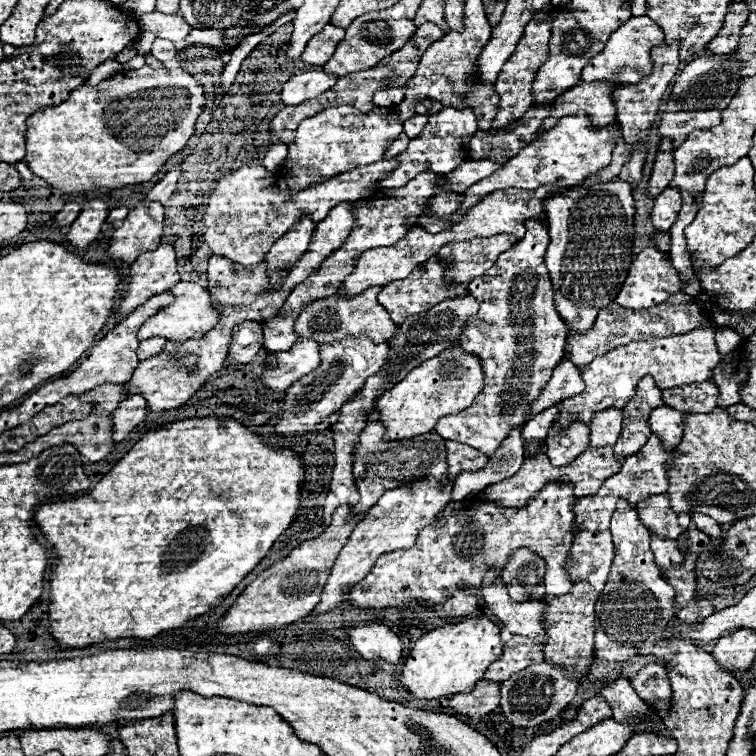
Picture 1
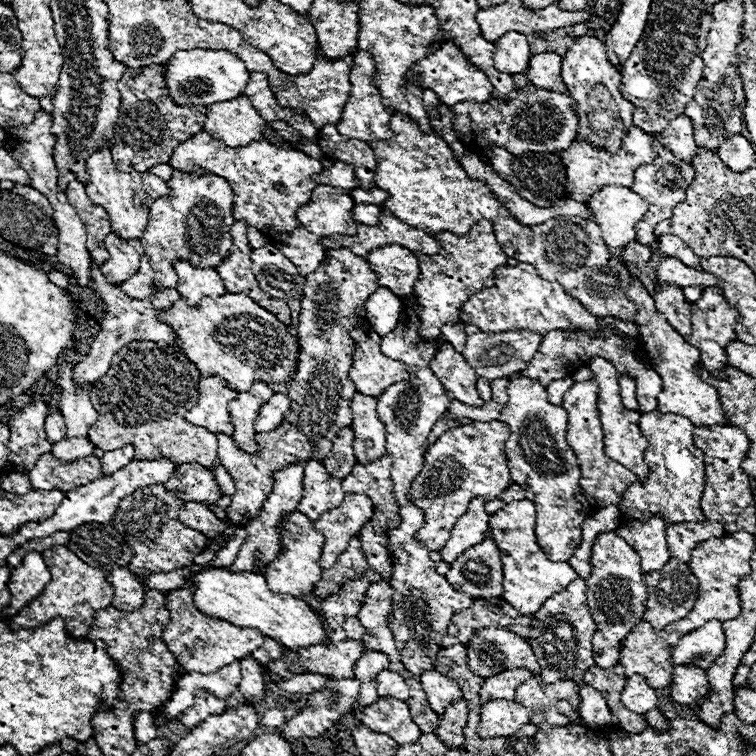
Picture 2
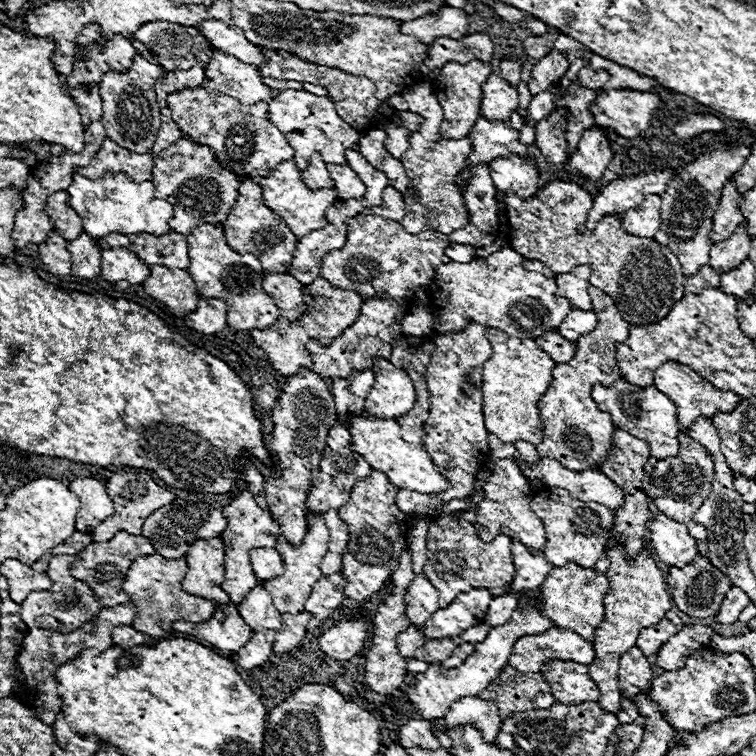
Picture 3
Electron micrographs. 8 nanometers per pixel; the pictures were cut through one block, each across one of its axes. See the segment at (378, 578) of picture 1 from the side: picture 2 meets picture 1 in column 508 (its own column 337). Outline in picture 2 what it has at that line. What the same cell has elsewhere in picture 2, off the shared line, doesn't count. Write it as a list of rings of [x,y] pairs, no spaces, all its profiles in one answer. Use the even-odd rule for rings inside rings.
[[[346,494],[344,502],[336,510],[328,510],[322,514],[314,526],[324,534],[324,550],[320,556],[320,566],[332,568],[348,546],[352,534],[360,532],[360,528],[370,520],[372,500],[364,494]]]

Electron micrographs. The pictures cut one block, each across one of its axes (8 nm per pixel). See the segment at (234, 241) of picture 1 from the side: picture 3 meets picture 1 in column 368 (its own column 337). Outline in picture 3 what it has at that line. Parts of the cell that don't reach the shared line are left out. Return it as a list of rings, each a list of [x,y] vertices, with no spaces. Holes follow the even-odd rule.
[[[330,164],[328,172],[332,174],[334,188],[340,194],[340,198],[362,198],[366,194],[364,182],[346,164]]]

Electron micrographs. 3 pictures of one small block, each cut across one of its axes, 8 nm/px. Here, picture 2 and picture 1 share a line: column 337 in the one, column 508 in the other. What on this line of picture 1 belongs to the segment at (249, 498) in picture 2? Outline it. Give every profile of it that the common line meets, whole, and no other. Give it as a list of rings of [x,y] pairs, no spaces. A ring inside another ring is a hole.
[[[528,220],[526,236],[500,254],[484,276],[468,284],[468,292],[480,302],[480,310],[470,318],[458,340],[464,350],[480,358],[486,372],[484,390],[460,414],[440,418],[436,432],[442,438],[468,444],[486,456],[496,454],[504,438],[508,438],[508,430],[524,424],[526,410],[540,396],[548,378],[552,378],[552,370],[560,364],[568,328],[554,308],[554,290],[544,266],[548,244],[550,238],[544,222]]]

